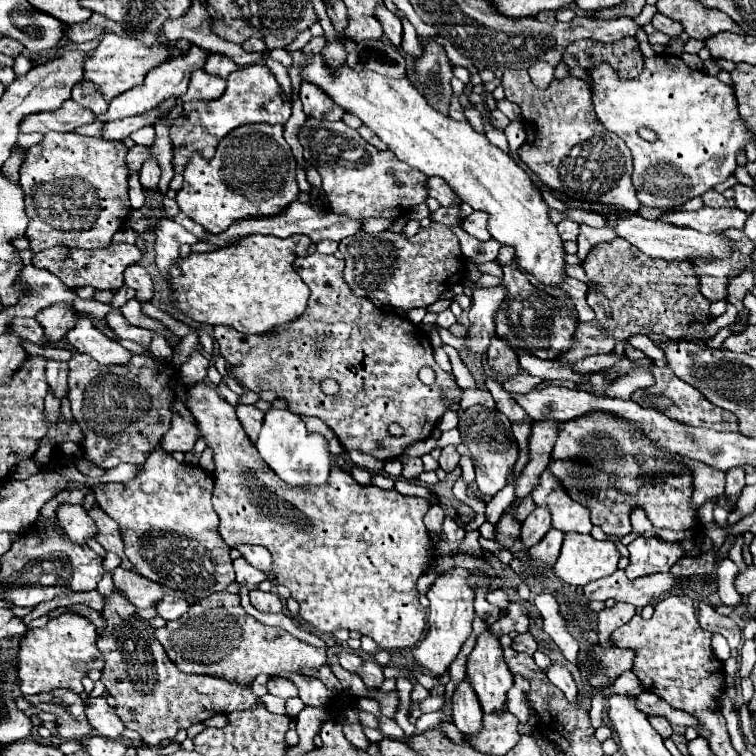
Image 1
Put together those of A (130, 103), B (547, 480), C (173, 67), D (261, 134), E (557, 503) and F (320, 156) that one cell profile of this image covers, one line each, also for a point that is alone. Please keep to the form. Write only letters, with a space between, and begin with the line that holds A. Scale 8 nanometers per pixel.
A C
B E
D
F

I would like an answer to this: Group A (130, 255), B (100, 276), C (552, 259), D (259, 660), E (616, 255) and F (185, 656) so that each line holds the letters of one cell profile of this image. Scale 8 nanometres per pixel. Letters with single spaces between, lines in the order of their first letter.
A B
C
D F
E

